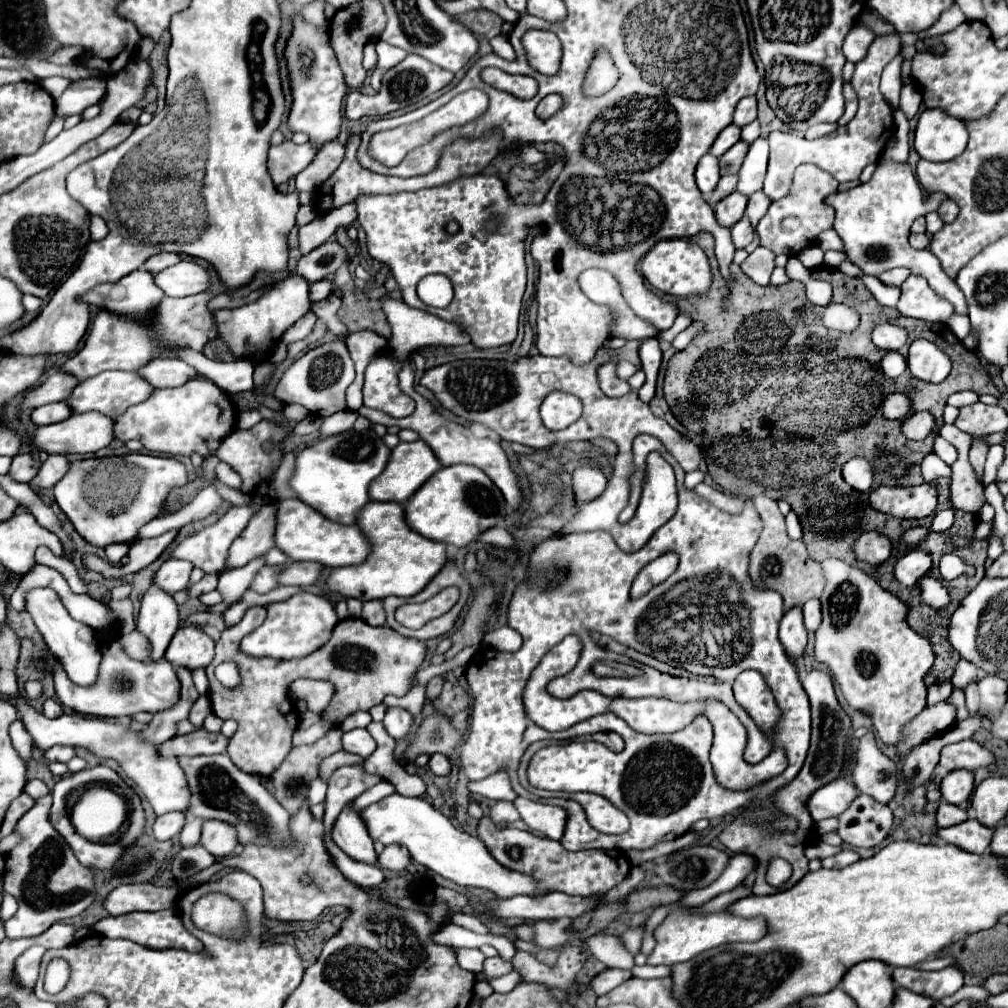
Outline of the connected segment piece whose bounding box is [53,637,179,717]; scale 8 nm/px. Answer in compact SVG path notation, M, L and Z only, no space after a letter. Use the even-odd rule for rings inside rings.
M119 637L107 641L103 645L103 659L99 667L99 679L93 687L79 687L73 681L67 679L61 665L53 667L55 677L55 695L57 699L81 715L91 717L125 717L135 715L139 711L147 713L159 713L165 709L171 709L179 701L179 679L175 675L173 665L169 665L165 659L159 661L133 661L125 655L125 651L119 645Z

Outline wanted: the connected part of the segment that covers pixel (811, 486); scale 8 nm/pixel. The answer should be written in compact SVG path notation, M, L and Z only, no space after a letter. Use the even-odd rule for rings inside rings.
M717 261L711 263L711 271L713 283L705 297L671 297L677 303L681 301L679 305L683 307L683 311L689 311L695 321L705 323L705 333L697 335L687 349L675 353L667 365L663 389L671 413L687 429L703 437L701 451L707 463L707 471L713 481L721 485L727 493L741 497L767 495L771 499L785 499L799 515L803 527L803 541L807 545L809 557L819 563L829 557L837 557L845 563L857 565L863 571L869 571L883 589L891 591L899 599L905 599L909 603L907 625L929 637L937 655L933 667L925 675L925 685L929 687L941 679L951 679L953 669L959 661L959 653L947 641L945 621L949 621L951 613L959 607L963 597L971 593L985 577L983 565L987 559L989 541L977 539L973 551L955 549L949 543L949 537L969 535L973 539L977 515L953 509L953 527L943 533L929 533L929 537L919 545L919 549L925 549L933 559L933 577L939 577L937 563L945 553L957 551L957 555L967 565L975 567L975 575L961 575L955 581L947 583L953 597L949 609L937 611L925 607L917 601L919 591L903 587L893 577L893 563L899 557L897 553L903 551L899 547L901 533L915 525L931 527L933 517L905 521L871 509L865 493L847 487L841 469L845 461L853 457L873 457L875 447L887 445L907 459L911 467L907 481L919 485L923 483L921 459L933 449L933 433L925 441L909 441L899 431L901 419L891 421L883 417L885 373L879 365L883 351L871 341L871 331L879 323L901 325L909 331L909 339L925 337L937 343L937 347L951 357L953 369L945 381L937 385L923 383L919 379L911 381L915 387L911 391L911 411L929 411L935 417L935 427L943 425L943 407L947 405L949 395L963 389L973 389L977 395L999 397L999 389L991 381L987 369L979 363L977 353L965 349L945 323L929 323L901 317L897 309L879 305L861 279L853 281L835 269L821 269L821 277L835 285L833 301L843 303L845 299L855 299L855 309L859 309L861 315L861 323L855 331L839 333L823 325L821 317L825 307L815 307L805 299L805 285L801 281L789 281L779 287L761 287L753 283L739 269L739 265L731 263L731 285L719 275ZM821 363L827 363L827 373L821 373ZM757 409L761 409L763 421L755 421L751 429L743 429L741 421ZM865 531L887 533L887 537L895 545L895 555L891 555L889 561L881 563L879 567L863 565L857 561L857 557L853 557L853 541Z

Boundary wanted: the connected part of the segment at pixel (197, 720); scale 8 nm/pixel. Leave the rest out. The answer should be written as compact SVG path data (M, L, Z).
M201 695L201 697L195 701L195 705L193 705L191 713L189 713L189 721L191 721L193 725L197 725L197 729L199 729L199 727L203 725L203 719L205 719L209 713L211 713L211 701L209 701L207 695Z

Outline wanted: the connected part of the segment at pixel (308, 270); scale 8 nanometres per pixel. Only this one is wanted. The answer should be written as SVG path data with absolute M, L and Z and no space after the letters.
M325 241L311 253L303 255L297 271L293 273L305 277L307 281L321 281L327 275L335 273L343 263L349 263L349 261L351 261L349 253L343 245L339 245L337 241Z

